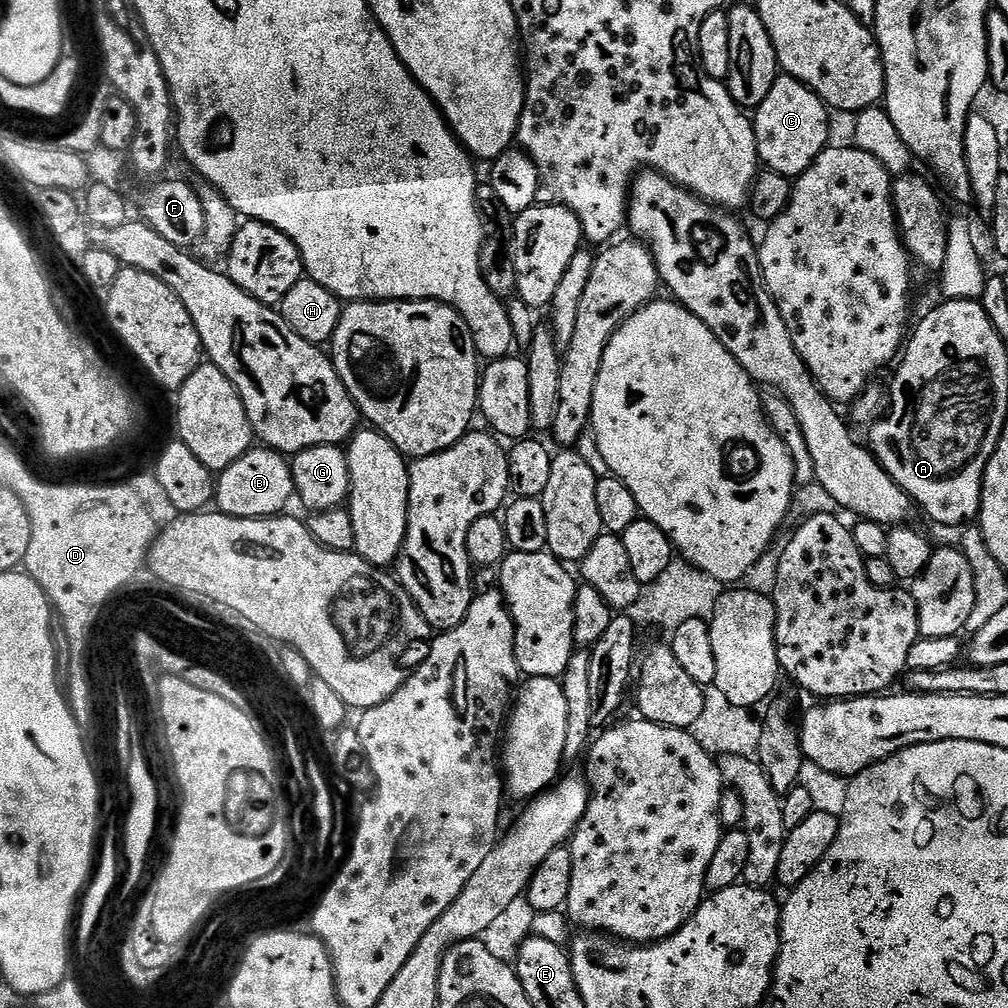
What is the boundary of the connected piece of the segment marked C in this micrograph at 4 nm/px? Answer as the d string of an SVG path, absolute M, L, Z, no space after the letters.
M787 74L777 75L770 94L754 109L752 129L761 165L769 172L777 172L789 178L801 176L829 147L828 115L830 109L802 82Z

